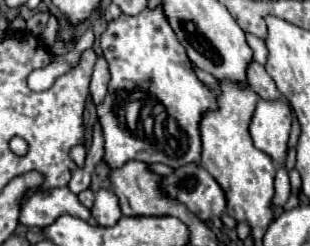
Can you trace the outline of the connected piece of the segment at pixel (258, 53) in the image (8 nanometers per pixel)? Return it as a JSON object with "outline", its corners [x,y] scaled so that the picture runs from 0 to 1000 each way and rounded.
{"outline":[[[790,134],[790,159],[797,159],[797,175],[803,175],[810,207],[816,207],[816,240],[848,264],[855,240],[861,240],[861,191],[855,191],[855,175],[842,159],[829,159],[829,142],[810,142],[810,134]]]}

